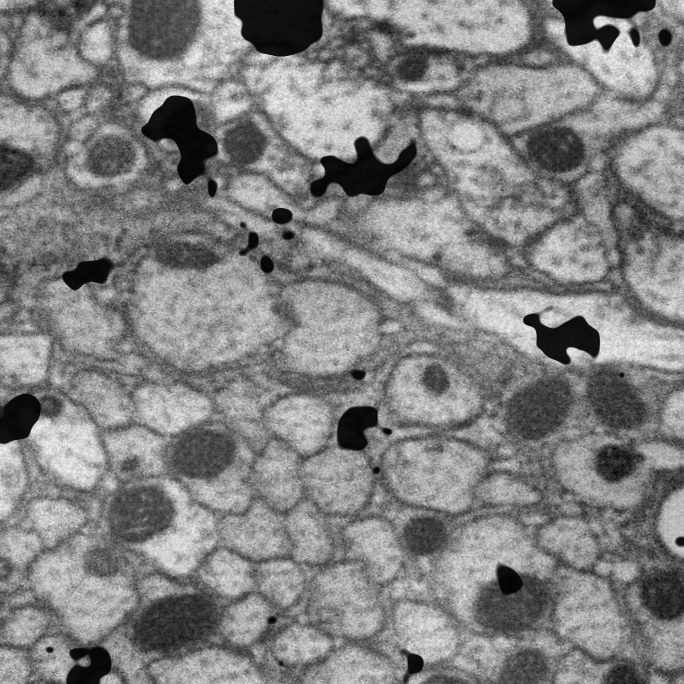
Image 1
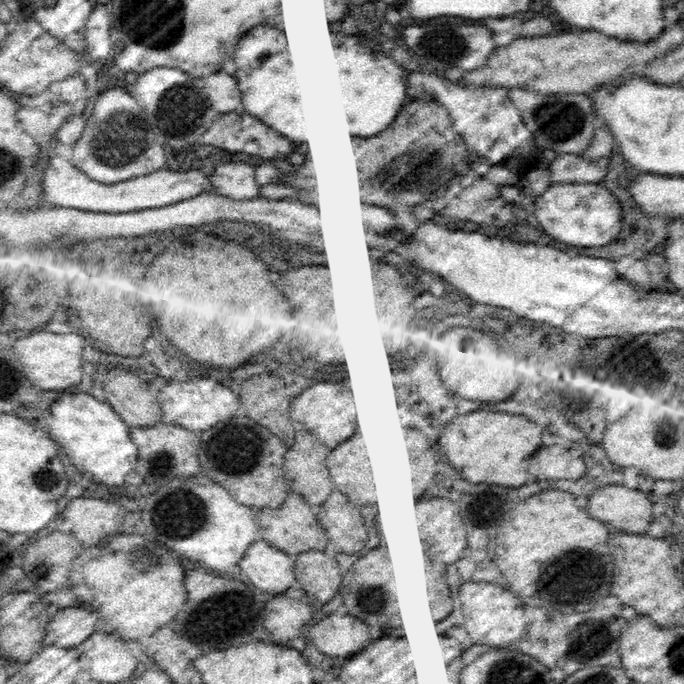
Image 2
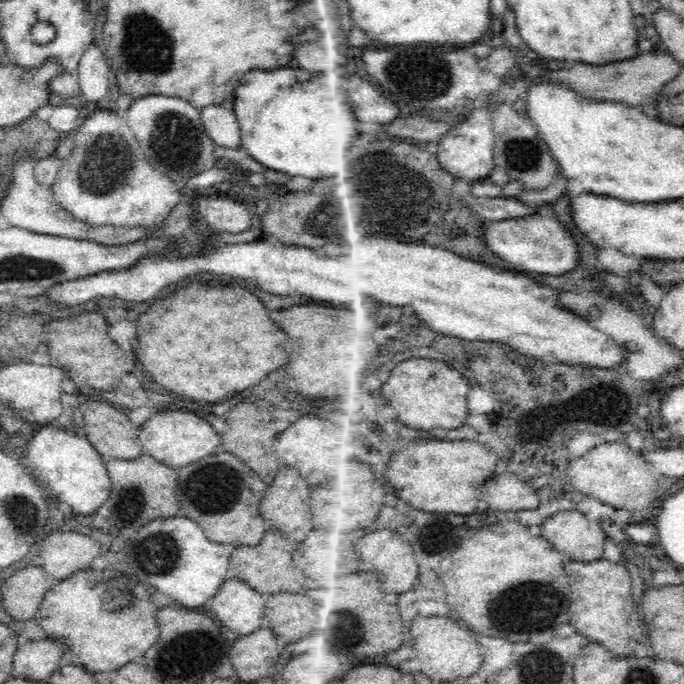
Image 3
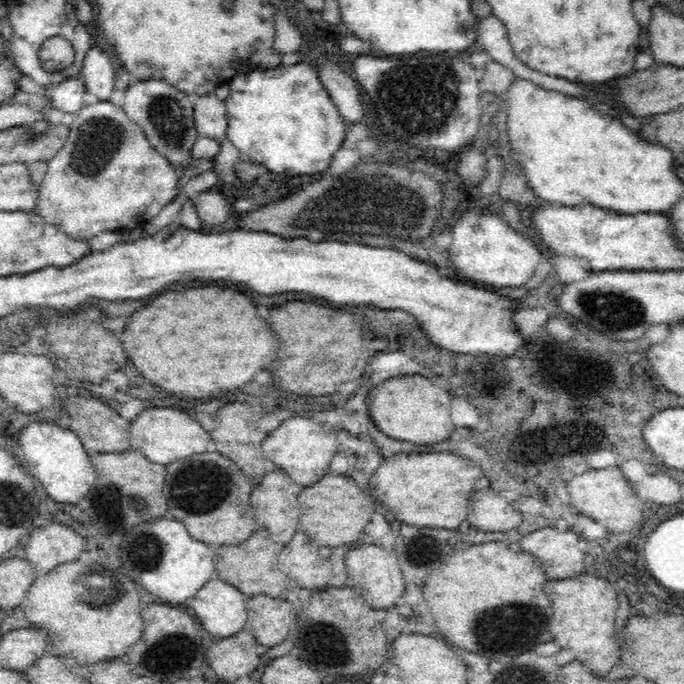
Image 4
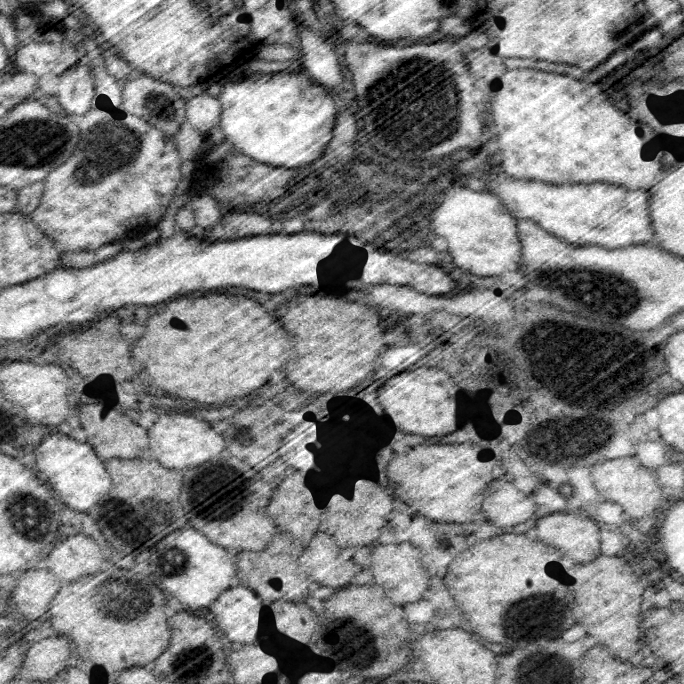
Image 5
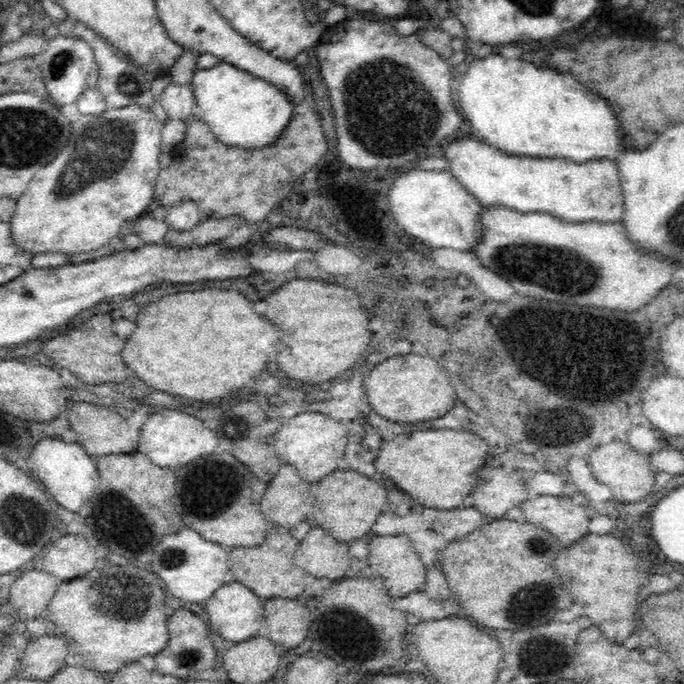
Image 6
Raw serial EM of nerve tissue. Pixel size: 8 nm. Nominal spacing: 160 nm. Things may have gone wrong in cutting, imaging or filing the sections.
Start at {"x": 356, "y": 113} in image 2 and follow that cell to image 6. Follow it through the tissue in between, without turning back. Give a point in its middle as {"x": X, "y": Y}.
{"x": 243, "y": 112}

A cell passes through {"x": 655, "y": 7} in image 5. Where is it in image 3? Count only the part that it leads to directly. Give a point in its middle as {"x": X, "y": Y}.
{"x": 683, "y": 42}

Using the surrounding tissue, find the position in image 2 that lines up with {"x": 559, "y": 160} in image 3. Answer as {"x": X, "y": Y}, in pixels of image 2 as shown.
{"x": 582, "y": 127}

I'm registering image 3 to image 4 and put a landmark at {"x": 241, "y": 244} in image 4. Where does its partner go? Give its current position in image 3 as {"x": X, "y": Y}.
{"x": 247, "y": 249}

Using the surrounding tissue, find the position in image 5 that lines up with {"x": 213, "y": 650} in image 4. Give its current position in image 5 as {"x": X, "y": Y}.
{"x": 235, "y": 650}

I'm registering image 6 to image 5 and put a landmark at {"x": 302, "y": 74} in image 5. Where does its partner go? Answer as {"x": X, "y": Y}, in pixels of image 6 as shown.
{"x": 282, "y": 64}

